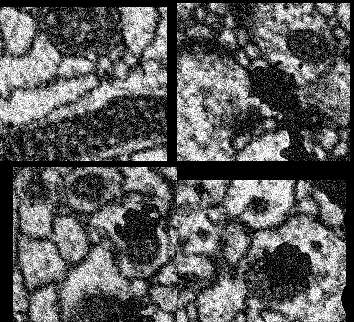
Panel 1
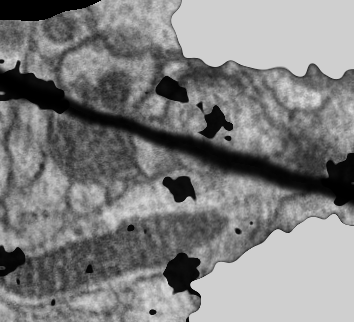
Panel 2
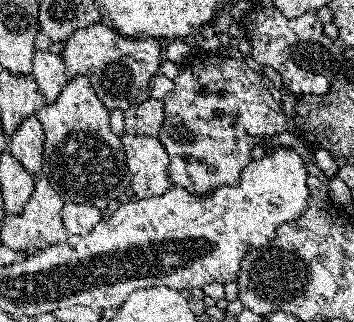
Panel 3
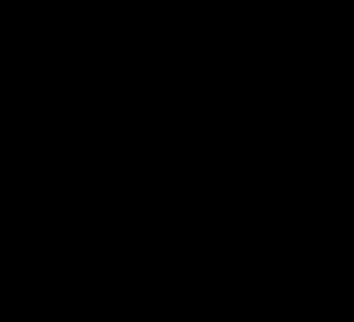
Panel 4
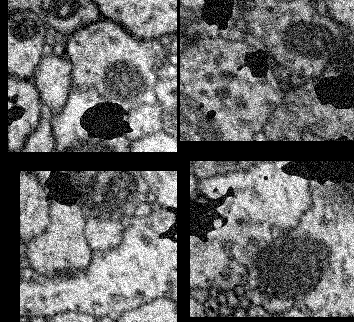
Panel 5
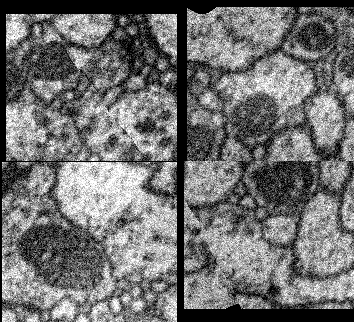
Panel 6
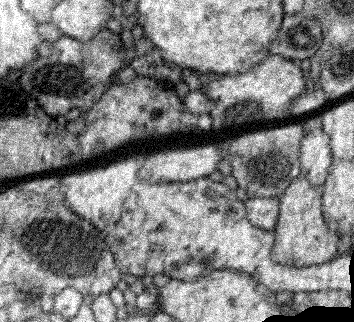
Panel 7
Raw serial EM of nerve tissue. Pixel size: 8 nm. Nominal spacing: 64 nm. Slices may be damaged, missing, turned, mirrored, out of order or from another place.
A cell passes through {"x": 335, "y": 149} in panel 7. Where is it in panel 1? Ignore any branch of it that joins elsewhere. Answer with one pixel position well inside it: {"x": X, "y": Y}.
{"x": 40, "y": 262}

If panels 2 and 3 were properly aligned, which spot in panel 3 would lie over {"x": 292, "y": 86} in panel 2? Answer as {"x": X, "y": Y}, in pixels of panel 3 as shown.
{"x": 297, "y": 71}

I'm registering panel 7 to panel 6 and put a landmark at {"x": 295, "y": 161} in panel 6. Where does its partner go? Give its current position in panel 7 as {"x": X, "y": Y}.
{"x": 277, "y": 143}

